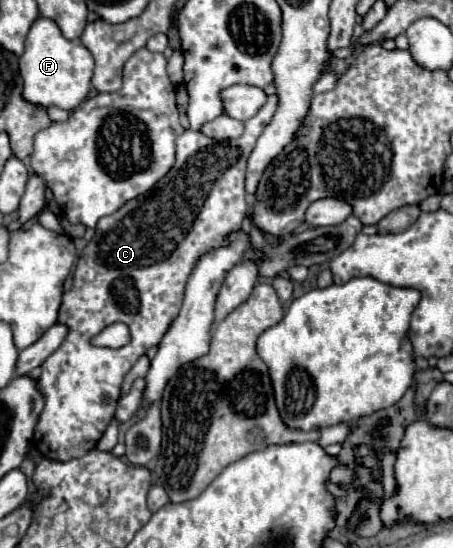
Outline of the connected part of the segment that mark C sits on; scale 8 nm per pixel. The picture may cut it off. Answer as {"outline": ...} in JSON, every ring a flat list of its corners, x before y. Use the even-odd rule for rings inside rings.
{"outline":[[268,96,268,102,260,108,260,112,244,124,244,134,236,140,214,140,204,136,202,132,186,130,176,140,176,164,172,170,146,194,136,200,128,200,120,210,112,216,100,218,96,224,94,238,86,244,76,270,74,270,74,286,62,298,58,320,70,328,66,340,60,348,48,356,42,364,40,390,46,394,46,404,40,414,40,420,34,430,34,446,42,456,58,462,68,462,72,458,80,458,86,452,94,450,98,440,102,438,106,426,114,418,114,410,120,398,120,388,126,372,134,366,134,362,148,352,148,348,156,346,162,336,168,332,172,320,178,316,186,280,196,264,196,260,218,246,226,246,226,236,236,232,246,218,246,192,244,192,244,172,246,160,266,128,272,120,274,110,278,106,278,96],[114,322,124,322,130,326,132,342,120,350,112,348,96,348,90,340,102,332,106,326],[102,394,110,396,108,404,102,404]]}

